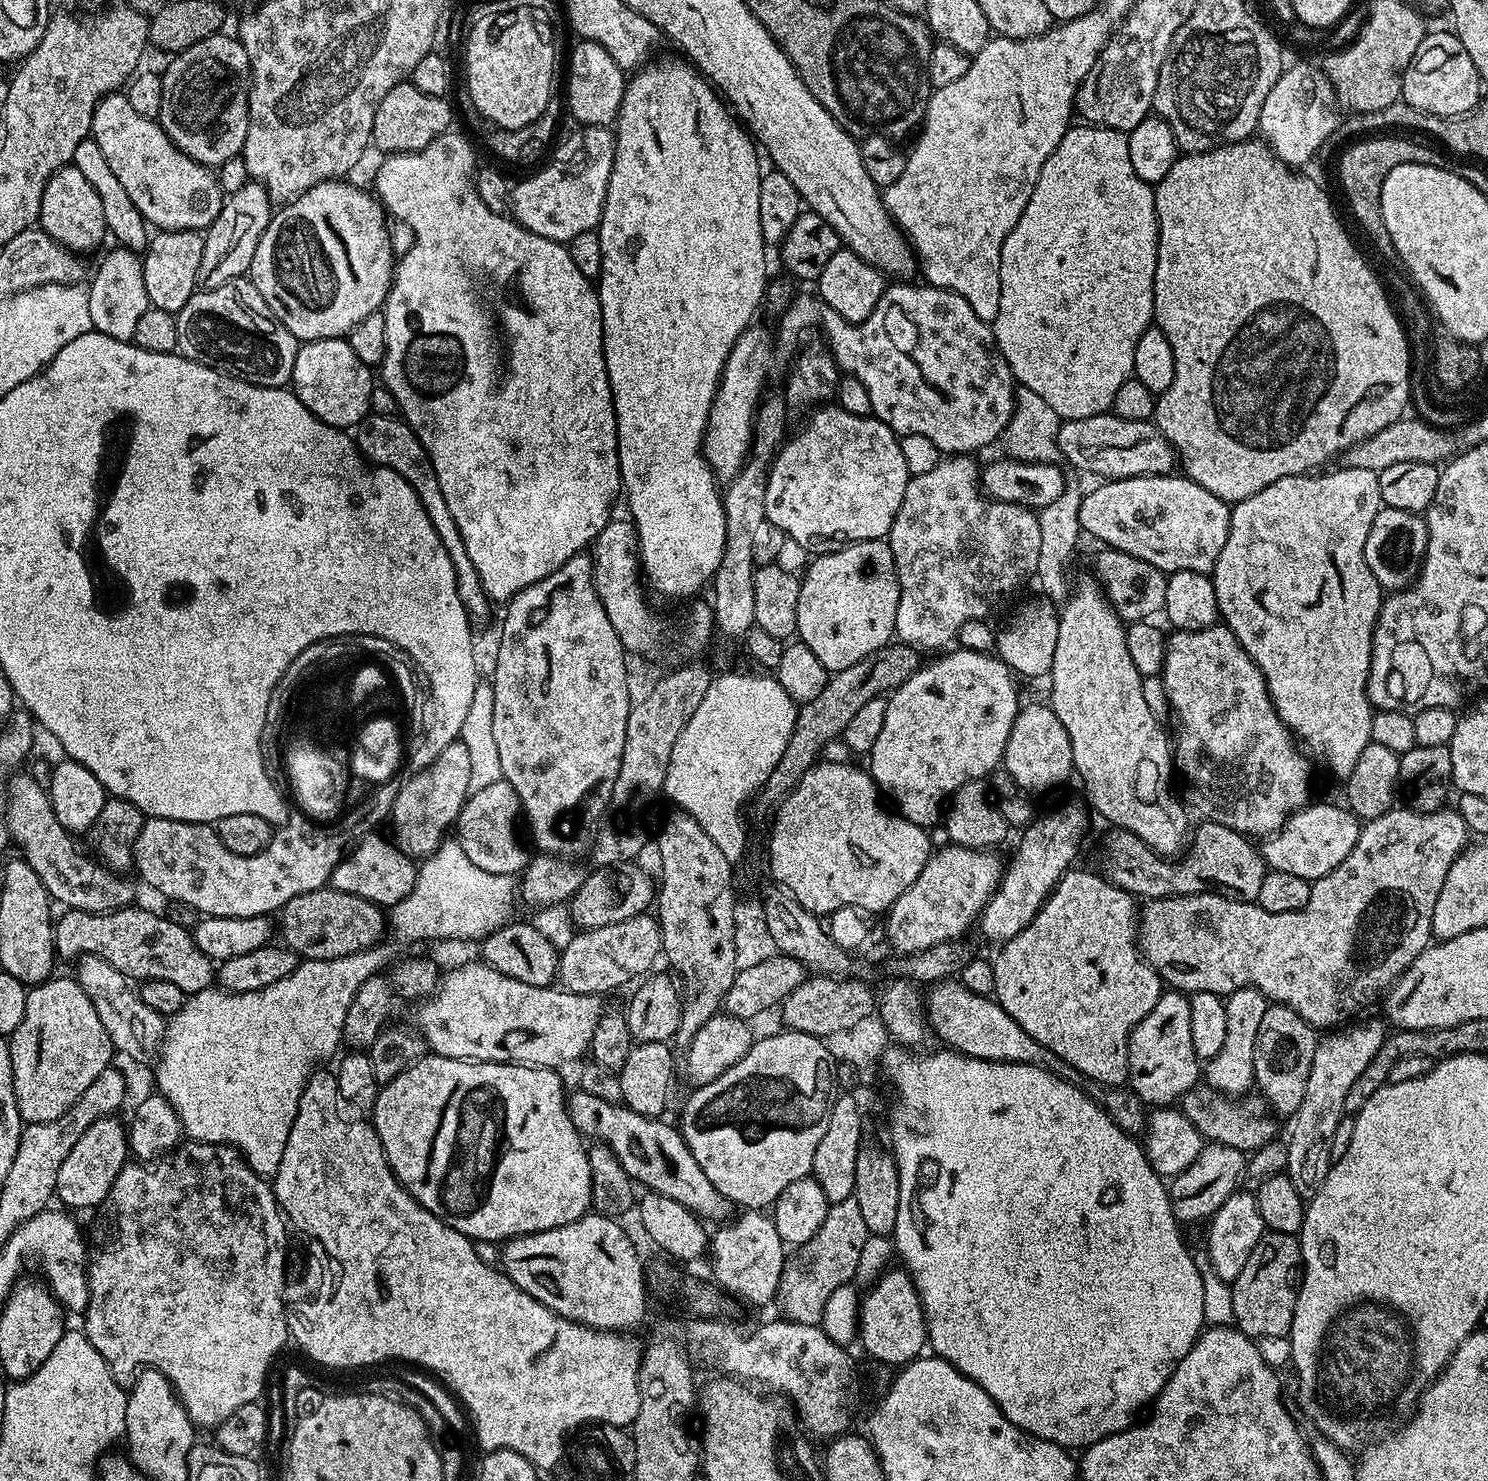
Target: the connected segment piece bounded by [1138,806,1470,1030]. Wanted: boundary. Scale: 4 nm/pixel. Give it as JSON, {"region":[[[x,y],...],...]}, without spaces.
{"region":[[[1393,806],[1386,814],[1367,821],[1360,829],[1360,837],[1350,850],[1346,862],[1342,862],[1330,874],[1311,881],[1312,889],[1306,906],[1298,910],[1290,910],[1282,914],[1274,914],[1266,910],[1260,904],[1249,902],[1243,898],[1233,898],[1221,894],[1216,890],[1201,890],[1191,892],[1188,896],[1167,896],[1161,900],[1149,900],[1139,909],[1138,912],[1138,947],[1147,960],[1149,966],[1160,976],[1161,981],[1169,989],[1185,994],[1194,992],[1209,992],[1221,998],[1227,998],[1232,993],[1243,988],[1253,988],[1274,1004],[1284,1004],[1290,1010],[1294,1010],[1313,1028],[1317,1030],[1332,1030],[1341,1022],[1348,1022],[1355,1012],[1363,1010],[1367,1004],[1372,1004],[1387,993],[1388,989],[1396,983],[1396,979],[1403,974],[1426,950],[1428,945],[1433,943],[1432,919],[1434,918],[1434,902],[1438,902],[1438,894],[1442,890],[1442,882],[1446,882],[1446,873],[1450,866],[1459,858],[1460,853],[1470,843],[1470,833],[1466,822],[1460,817],[1459,811],[1445,806],[1439,812],[1415,812],[1407,806]]]}

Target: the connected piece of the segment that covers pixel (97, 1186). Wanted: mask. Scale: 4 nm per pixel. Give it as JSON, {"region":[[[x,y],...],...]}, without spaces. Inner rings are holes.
{"region":[[[115,1115],[104,1116],[78,1142],[74,1142],[74,1150],[66,1154],[66,1162],[62,1162],[62,1170],[58,1170],[58,1182],[56,1183],[57,1201],[61,1200],[63,1207],[68,1210],[72,1208],[89,1208],[95,1210],[100,1207],[101,1202],[110,1194],[110,1186],[114,1186],[114,1178],[129,1163],[130,1149],[128,1146],[128,1129],[125,1121]]]}

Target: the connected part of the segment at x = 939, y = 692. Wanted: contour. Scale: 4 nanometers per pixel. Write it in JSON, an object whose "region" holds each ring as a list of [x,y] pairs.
{"region":[[[957,647],[955,649],[956,652],[952,651],[948,650],[943,654],[937,655],[940,657],[937,660],[930,661],[929,664],[927,661],[913,676],[906,678],[906,682],[902,682],[900,688],[887,697],[886,722],[882,726],[882,731],[878,734],[878,742],[874,742],[870,753],[870,759],[872,759],[870,775],[877,789],[885,797],[888,795],[896,803],[894,808],[899,815],[906,817],[910,822],[914,822],[925,830],[931,829],[931,824],[939,825],[941,823],[942,813],[945,811],[953,792],[957,792],[963,784],[971,780],[984,780],[991,777],[992,773],[1001,767],[1004,751],[1006,750],[1006,742],[1010,738],[1010,730],[1014,726],[1014,718],[1022,707],[1022,699],[1020,700],[1019,694],[1016,693],[1017,677],[999,656],[986,652],[966,650],[962,647]]]}

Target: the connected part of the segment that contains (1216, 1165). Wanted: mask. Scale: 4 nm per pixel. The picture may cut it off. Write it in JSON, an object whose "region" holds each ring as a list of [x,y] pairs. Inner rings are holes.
{"region":[[[1205,1143],[1198,1158],[1194,1158],[1194,1162],[1190,1162],[1190,1166],[1182,1170],[1182,1174],[1171,1177],[1167,1185],[1170,1206],[1177,1221],[1187,1225],[1186,1223],[1192,1224],[1195,1220],[1201,1220],[1201,1222],[1211,1220],[1213,1214],[1222,1206],[1222,1202],[1226,1202],[1226,1198],[1233,1196],[1241,1187],[1245,1165],[1245,1153],[1234,1146]]]}

